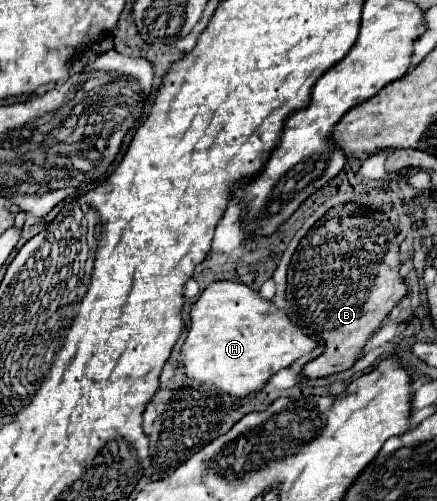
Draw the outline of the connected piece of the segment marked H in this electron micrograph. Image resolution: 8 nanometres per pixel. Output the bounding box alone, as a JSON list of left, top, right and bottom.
[181,282,317,398]

